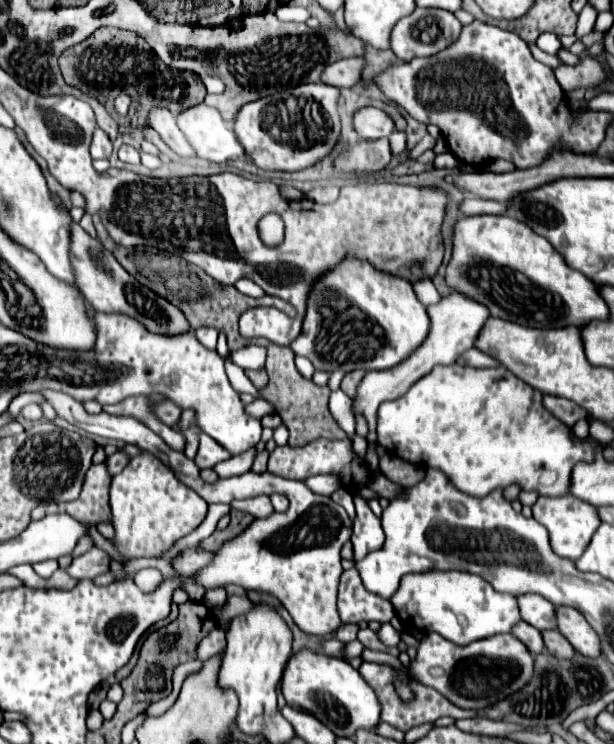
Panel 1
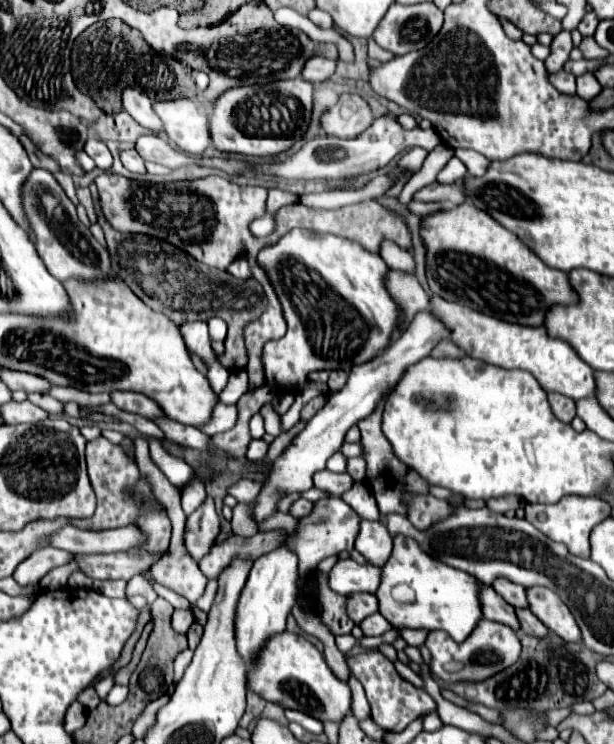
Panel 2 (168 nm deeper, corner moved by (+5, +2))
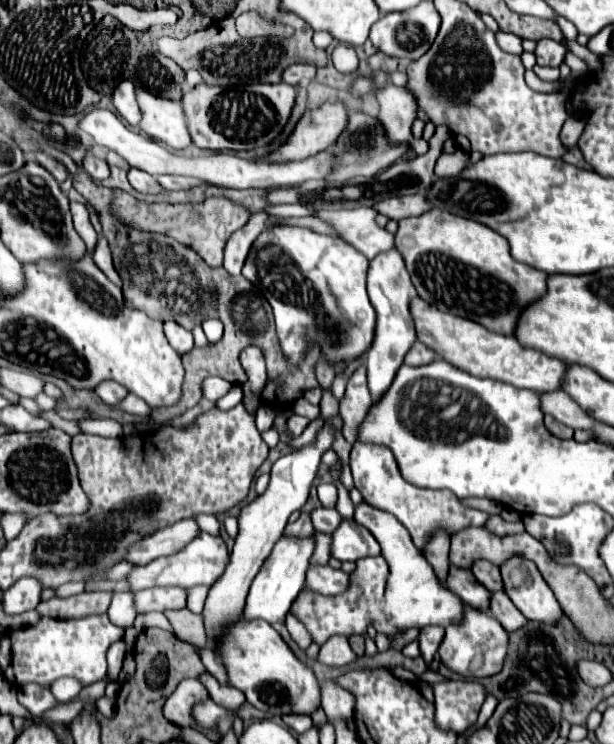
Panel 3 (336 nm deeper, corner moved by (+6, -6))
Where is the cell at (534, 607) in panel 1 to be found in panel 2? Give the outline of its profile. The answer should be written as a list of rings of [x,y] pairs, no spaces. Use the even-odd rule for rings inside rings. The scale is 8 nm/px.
[[[495,578],[495,582],[491,584],[495,588],[495,592],[499,596],[503,596],[511,606],[517,608],[527,608],[527,598],[525,598],[525,588],[513,582],[507,582],[503,578]]]

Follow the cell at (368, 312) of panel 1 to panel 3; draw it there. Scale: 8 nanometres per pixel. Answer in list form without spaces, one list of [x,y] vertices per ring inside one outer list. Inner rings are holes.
[[[268,226],[252,244],[252,250],[246,258],[242,268],[244,278],[254,282],[266,300],[270,302],[276,318],[276,334],[280,340],[282,354],[290,366],[298,366],[312,346],[318,346],[322,358],[336,366],[356,360],[368,352],[374,342],[374,328],[376,328],[376,310],[370,304],[366,292],[366,272],[368,272],[368,258],[358,252],[354,246],[340,238],[316,234],[306,228],[292,228],[292,226]],[[322,286],[328,286],[330,298],[324,296]]]

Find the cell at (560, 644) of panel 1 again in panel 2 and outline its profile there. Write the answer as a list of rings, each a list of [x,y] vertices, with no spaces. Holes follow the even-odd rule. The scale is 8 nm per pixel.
[[[515,610],[517,618],[519,618],[519,632],[521,634],[531,634],[531,636],[547,636],[547,628],[543,626],[543,622],[539,622],[539,618],[535,618],[535,614],[531,614],[531,610]]]

